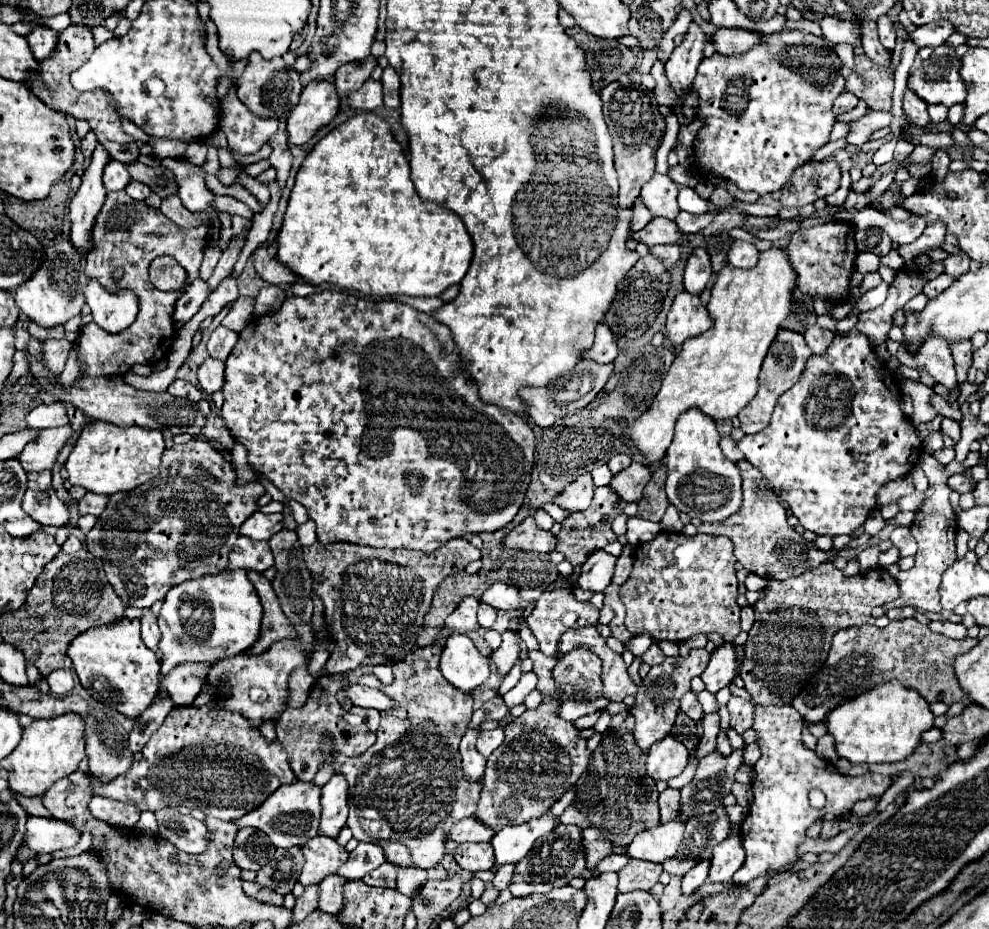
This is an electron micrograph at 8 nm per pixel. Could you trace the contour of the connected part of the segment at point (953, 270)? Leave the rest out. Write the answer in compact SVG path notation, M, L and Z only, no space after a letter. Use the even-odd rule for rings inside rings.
M958 251L958 253L948 255L946 261L944 261L944 265L946 265L946 273L948 273L950 277L958 279L960 275L964 275L964 273L968 271L968 267L970 267L970 257L968 257L966 253Z

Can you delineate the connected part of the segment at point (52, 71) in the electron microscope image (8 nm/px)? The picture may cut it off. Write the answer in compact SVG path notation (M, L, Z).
M70 25L68 29L64 29L60 33L56 53L50 59L40 61L40 71L36 73L36 77L32 77L32 85L30 85L32 93L36 93L36 97L40 101L44 101L50 109L64 113L64 115L72 115L74 119L88 121L90 131L94 131L98 143L108 151L110 159L120 161L124 165L130 165L130 163L138 161L140 151L138 151L136 141L130 135L124 133L122 119L116 113L116 109L110 105L106 91L104 89L92 89L92 91L86 91L86 93L80 93L70 83L70 73L76 71L80 65L84 65L92 53L94 53L92 29L86 27L86 25Z

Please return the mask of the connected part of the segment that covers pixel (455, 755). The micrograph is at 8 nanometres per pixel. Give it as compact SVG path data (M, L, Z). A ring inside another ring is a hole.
M434 639L432 645L422 649L414 649L404 657L404 661L396 661L394 665L394 683L382 687L380 691L394 699L394 707L384 711L384 715L394 715L398 721L394 727L378 727L376 743L360 757L344 757L332 749L332 739L322 737L324 761L328 755L334 755L334 773L344 775L348 781L348 821L346 827L352 831L354 839L364 843L376 843L384 849L386 861L398 867L420 867L430 869L438 865L446 851L444 837L448 829L458 821L472 817L476 811L476 803L482 791L482 783L470 785L464 781L458 743L462 733L466 731L472 717L472 697L470 693L460 693L460 689L452 689L448 681L444 681L438 661L444 649L444 641Z

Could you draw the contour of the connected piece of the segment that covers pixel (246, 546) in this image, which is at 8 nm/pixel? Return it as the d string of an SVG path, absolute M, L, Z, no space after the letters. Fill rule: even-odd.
M240 535L228 555L228 571L244 569L264 573L274 565L274 557L268 541L252 541L250 537Z

